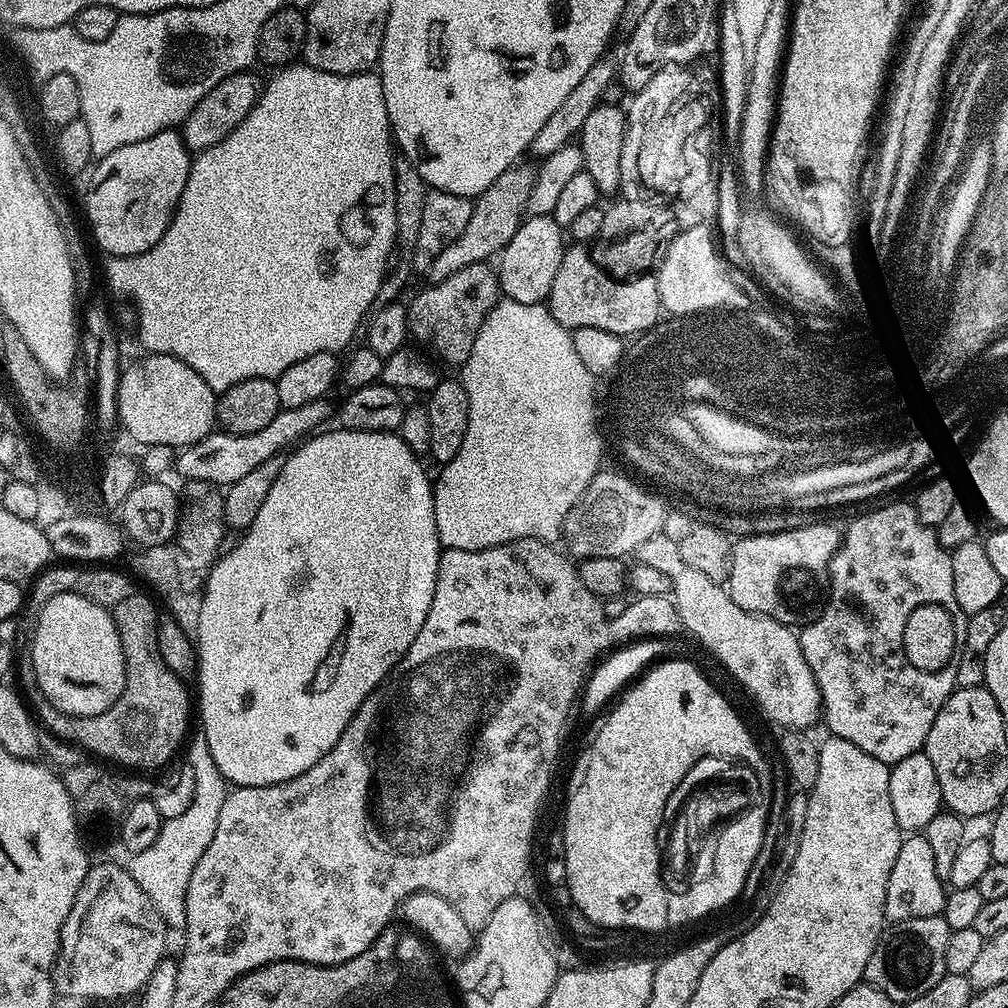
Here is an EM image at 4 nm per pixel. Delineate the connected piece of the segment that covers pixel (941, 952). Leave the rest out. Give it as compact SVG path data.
M943 915L889 923L880 933L880 941L874 946L874 954L870 954L870 962L866 962L864 980L882 990L882 994L889 996L896 1006L922 998L922 994L934 990L934 986L949 975L946 946L950 943L952 931Z

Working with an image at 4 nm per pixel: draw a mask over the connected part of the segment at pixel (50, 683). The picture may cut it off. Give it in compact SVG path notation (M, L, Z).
M76 593L58 594L57 597L50 598L50 602L46 602L45 606L38 615L36 620L36 633L32 636L32 672L34 683L37 688L42 690L42 694L51 704L58 710L62 710L71 716L93 716L94 714L102 714L110 706L114 706L114 702L122 694L124 683L126 682L126 666L124 665L124 655L122 654L122 642L118 638L118 630L113 613L107 607L95 604L90 598L80 597Z

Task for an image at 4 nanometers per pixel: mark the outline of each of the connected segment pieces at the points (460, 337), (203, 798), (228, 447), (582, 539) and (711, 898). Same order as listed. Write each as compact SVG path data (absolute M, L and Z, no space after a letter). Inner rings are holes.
M485 263L471 264L440 283L424 287L407 305L411 337L430 346L440 357L456 366L464 363L477 330L500 298L499 277L488 267Z
M202 734L191 737L188 748L186 767L194 770L194 798L178 818L163 821L158 838L146 850L135 853L131 857L130 871L134 882L146 890L146 898L154 902L158 914L169 929L183 929L186 922L186 886L190 886L190 874L194 874L194 866L198 866L198 858L210 846L210 838L214 838L214 830L218 830L218 814L222 811L222 802L228 796L229 785L224 775L218 770L214 758L210 754L210 746Z
M327 399L315 400L314 402L306 402L306 406L298 406L297 408L281 408L280 413L274 417L268 425L262 426L262 430L254 430L254 434L234 434L223 430L213 430L207 436L202 437L200 441L194 441L188 447L181 447L178 455L174 460L174 472L184 476L185 481L197 480L198 482L206 482L213 486L229 486L238 482L240 478L253 470L256 466L266 462L268 458L274 458L281 455L285 450L291 449L293 446L299 445L305 438L311 437L328 420L328 415L333 415L334 408L328 405Z
M600 476L596 484L588 483L588 489L580 495L580 501L572 507L570 514L566 514L562 544L569 548L567 551L573 557L580 560L607 556L624 558L627 552L635 553L642 542L654 538L654 530L663 529L665 517L666 504L660 496L649 498L619 476Z
M762 798L747 811L725 821L713 837L705 841L699 854L695 856L688 874L690 880L687 891L680 894L677 889L672 888L670 893L666 894L668 886L664 884L660 888L660 896L664 896L665 930L674 930L676 926L682 926L687 921L694 922L704 918L739 899L747 874L761 850L769 816L770 803Z

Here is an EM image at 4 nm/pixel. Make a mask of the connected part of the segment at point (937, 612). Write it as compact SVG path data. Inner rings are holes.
M901 502L894 506L886 506L886 510L878 510L874 514L851 521L843 529L840 549L832 555L832 561L828 564L826 584L827 587L828 584L832 587L832 593L828 596L828 605L821 610L820 617L813 624L805 623L798 632L802 654L818 682L822 724L829 728L827 731L831 735L846 738L846 742L854 742L858 750L866 750L866 754L878 758L878 762L889 766L902 762L902 758L910 758L910 754L923 749L926 738L930 734L930 726L934 726L934 718L938 718L938 710L942 710L946 698L956 688L956 675L966 642L968 616L955 602L951 564L949 549L939 544L937 533L931 527L920 524L915 507L911 503Z

